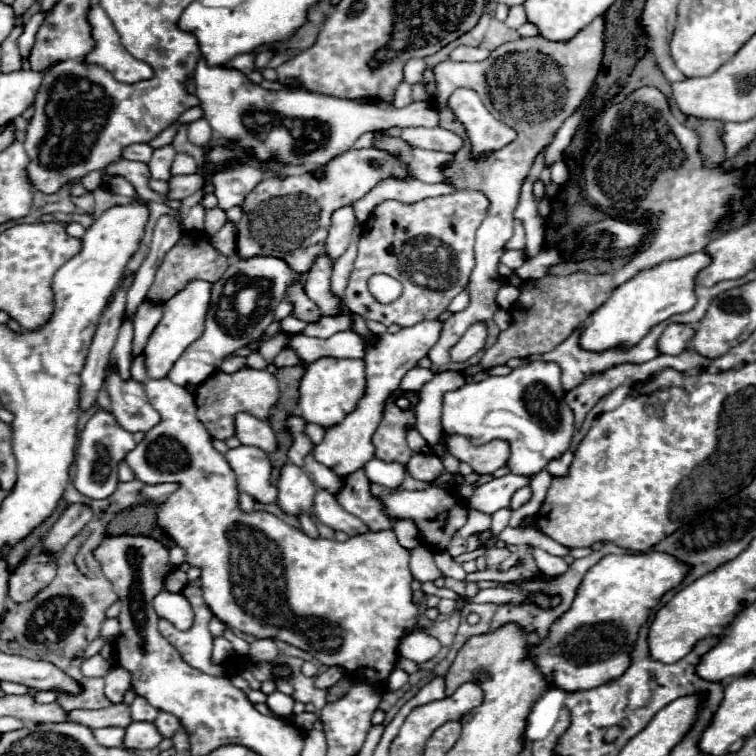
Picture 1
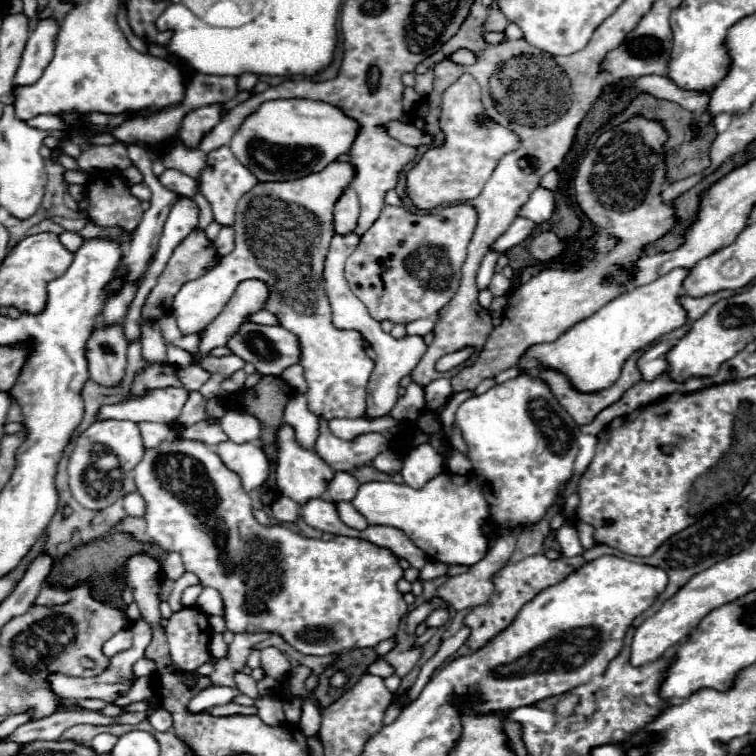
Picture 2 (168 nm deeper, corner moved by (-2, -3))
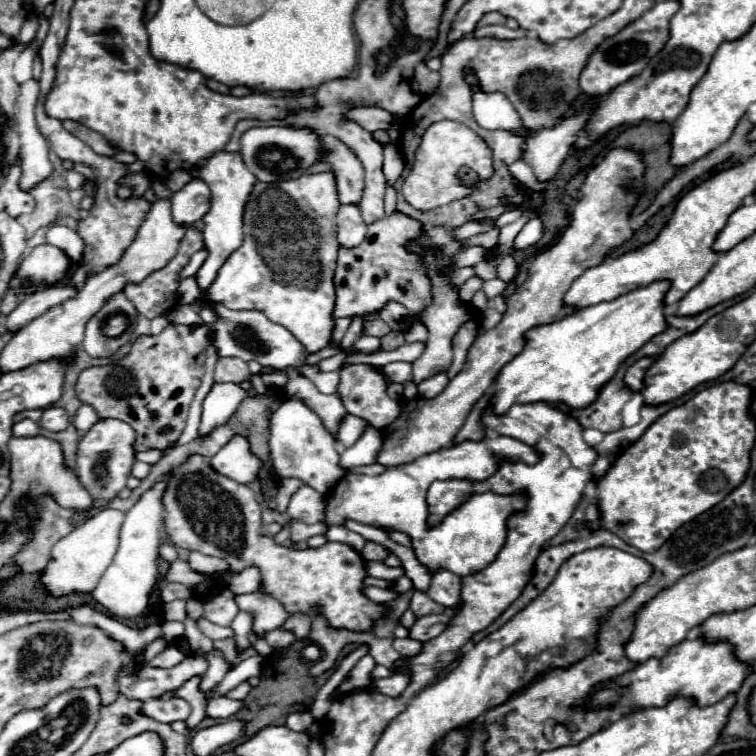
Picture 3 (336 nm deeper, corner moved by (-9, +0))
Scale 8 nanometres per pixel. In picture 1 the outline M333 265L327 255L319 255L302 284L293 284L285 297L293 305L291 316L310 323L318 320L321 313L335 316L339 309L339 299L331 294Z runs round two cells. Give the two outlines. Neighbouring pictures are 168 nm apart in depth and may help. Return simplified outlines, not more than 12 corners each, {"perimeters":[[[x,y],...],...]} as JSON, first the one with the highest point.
{"perimeters":[[[319,255],[302,283],[304,293],[335,316],[339,299],[331,294],[333,265]],[[290,285],[285,297],[291,316],[306,323],[320,318],[320,307],[304,293]]]}

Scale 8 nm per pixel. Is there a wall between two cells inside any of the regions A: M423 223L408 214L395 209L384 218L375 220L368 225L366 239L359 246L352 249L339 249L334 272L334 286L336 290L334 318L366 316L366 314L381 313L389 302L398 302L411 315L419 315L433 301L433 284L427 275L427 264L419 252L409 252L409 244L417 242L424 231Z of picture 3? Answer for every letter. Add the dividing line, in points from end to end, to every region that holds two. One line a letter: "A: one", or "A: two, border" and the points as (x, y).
A: one

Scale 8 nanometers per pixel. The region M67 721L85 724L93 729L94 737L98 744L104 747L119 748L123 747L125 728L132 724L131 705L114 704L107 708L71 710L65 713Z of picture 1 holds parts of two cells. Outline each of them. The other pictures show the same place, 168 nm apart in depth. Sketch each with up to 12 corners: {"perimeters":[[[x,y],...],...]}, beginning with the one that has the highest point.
{"perimeters":[[[131,705],[71,710],[67,721],[88,728],[128,728]],[[122,727],[93,729],[98,744],[123,747],[126,731]]]}

